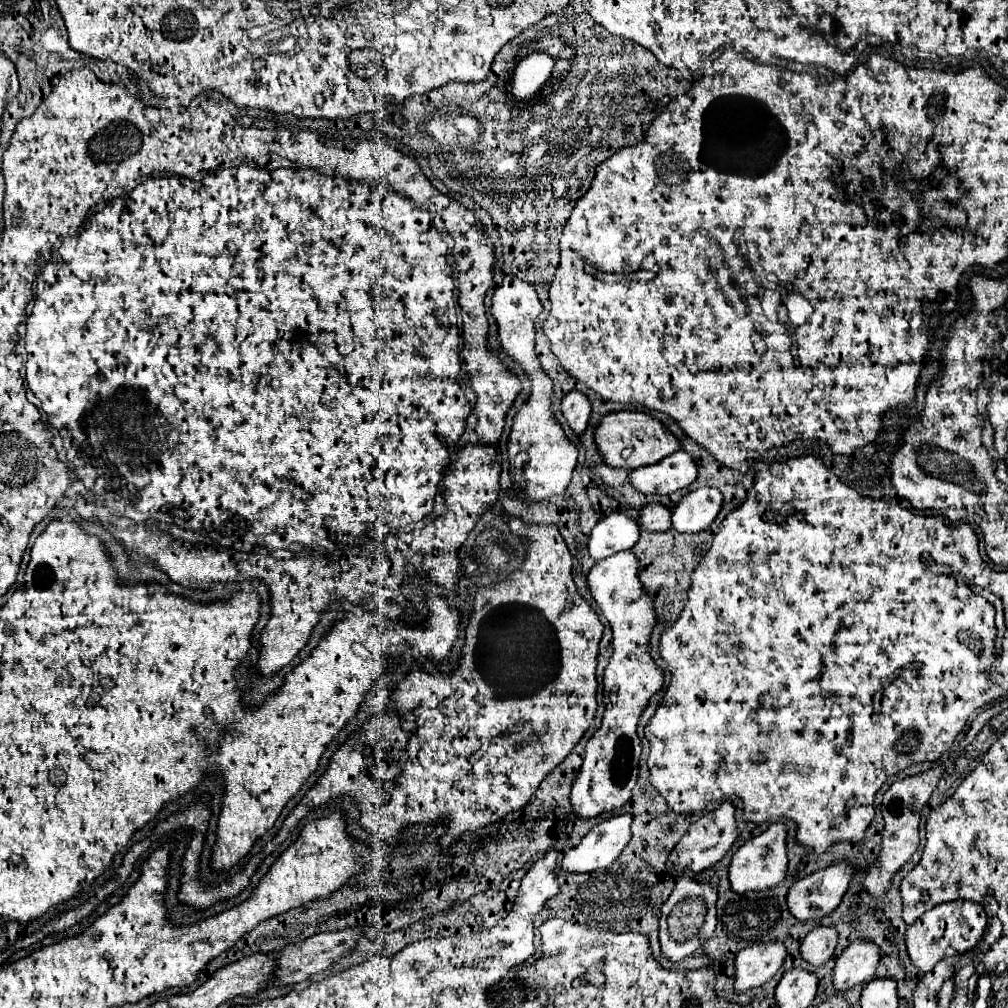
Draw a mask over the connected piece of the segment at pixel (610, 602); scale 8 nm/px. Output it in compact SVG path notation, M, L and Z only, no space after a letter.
M625 550L597 562L587 574L589 592L613 630L613 656L603 674L605 716L601 728L593 732L585 746L583 766L579 768L571 790L571 810L583 820L613 812L629 802L637 782L641 756L637 720L649 698L663 686L663 670L657 668L649 656L649 634L655 626L653 602L643 592L637 568L637 558L631 550Z

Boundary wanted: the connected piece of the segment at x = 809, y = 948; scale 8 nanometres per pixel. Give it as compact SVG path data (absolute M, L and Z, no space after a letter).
M819 926L805 936L799 950L801 958L807 960L811 966L823 966L827 960L833 958L835 946L837 946L837 930Z

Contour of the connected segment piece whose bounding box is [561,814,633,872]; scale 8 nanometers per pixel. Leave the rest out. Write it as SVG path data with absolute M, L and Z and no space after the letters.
M617 814L591 828L583 840L565 854L561 872L609 868L631 840L631 820L631 814Z

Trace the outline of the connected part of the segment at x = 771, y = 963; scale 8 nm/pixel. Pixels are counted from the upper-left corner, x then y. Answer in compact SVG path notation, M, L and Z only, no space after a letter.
M767 942L767 944L753 944L743 948L735 954L735 992L747 992L755 986L763 986L769 982L775 972L781 968L787 950L783 944Z

